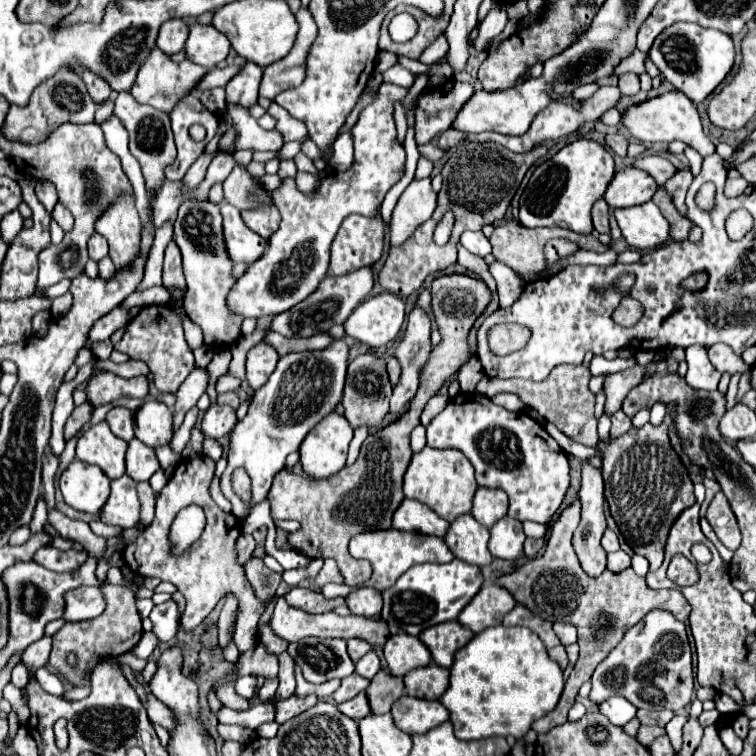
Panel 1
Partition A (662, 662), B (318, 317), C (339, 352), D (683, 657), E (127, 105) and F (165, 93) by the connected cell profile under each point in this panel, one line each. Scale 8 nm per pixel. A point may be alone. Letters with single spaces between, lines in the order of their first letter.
A D
B
C
E
F

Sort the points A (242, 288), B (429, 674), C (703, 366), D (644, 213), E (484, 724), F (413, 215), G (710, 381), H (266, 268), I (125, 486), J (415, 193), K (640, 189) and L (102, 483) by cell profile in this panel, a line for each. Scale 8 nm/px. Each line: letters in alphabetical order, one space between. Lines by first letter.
A H
B
C G
D
E
F J
I
K
L

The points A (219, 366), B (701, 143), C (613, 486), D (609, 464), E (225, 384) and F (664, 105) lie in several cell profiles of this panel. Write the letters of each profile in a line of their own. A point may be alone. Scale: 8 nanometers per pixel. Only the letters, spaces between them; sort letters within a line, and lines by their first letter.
A
B F
C D
E

